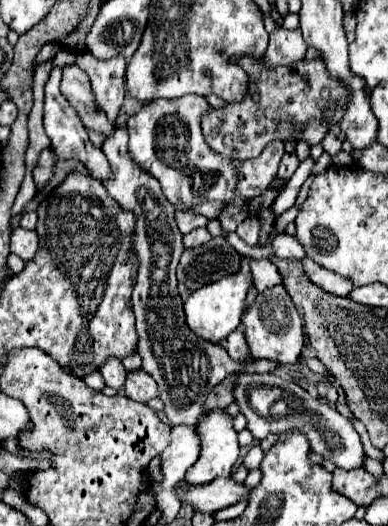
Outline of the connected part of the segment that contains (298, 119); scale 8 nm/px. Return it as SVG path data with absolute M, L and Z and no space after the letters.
M243 55L239 65L247 71L247 75L251 75L247 99L243 99L243 103L227 103L221 109L211 109L201 119L205 141L215 153L235 161L247 161L257 157L263 151L263 147L273 139L279 139L283 143L291 139L307 141L313 147L321 143L325 133L343 117L343 103L347 103L347 91L343 91L343 83L339 83L339 79L331 79L331 75L327 75L323 59L303 59L299 63L291 63L291 67L275 67L275 71L267 71L267 67L263 67L263 59L247 59Z

